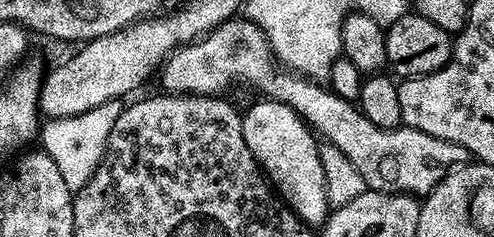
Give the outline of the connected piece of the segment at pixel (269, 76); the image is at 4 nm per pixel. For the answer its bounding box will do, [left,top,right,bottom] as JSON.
[158,17,470,197]

